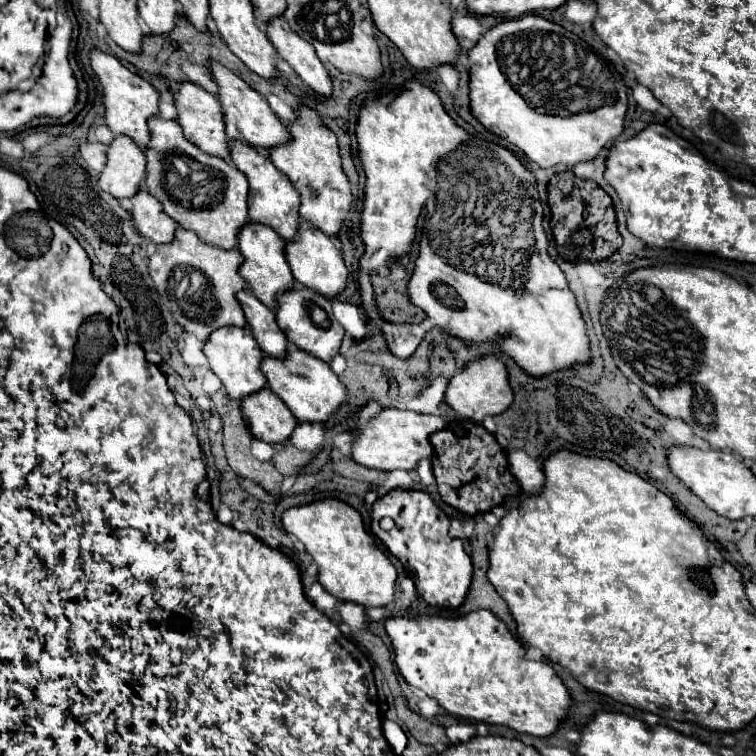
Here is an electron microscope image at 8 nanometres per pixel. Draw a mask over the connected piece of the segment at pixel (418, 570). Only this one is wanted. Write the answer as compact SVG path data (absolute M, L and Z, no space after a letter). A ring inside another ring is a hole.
M396 488L386 496L380 496L372 506L372 532L404 564L408 576L414 580L414 586L424 596L424 600L434 606L458 608L464 602L470 586L472 564L462 540L448 536L448 526L448 516L436 506L430 494L422 490ZM386 516L394 520L392 530L380 528L380 520Z

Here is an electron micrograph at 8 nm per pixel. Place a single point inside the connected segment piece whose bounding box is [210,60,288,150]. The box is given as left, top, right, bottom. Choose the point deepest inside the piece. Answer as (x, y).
(247, 116)

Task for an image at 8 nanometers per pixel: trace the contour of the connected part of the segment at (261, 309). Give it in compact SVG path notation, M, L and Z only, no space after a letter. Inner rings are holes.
M240 290L236 294L244 316L246 316L246 324L250 326L252 336L256 338L256 342L260 344L260 348L268 354L268 356L284 356L286 348L288 348L288 340L284 336L284 332L280 332L276 320L274 320L274 312L270 308L266 308L250 290Z

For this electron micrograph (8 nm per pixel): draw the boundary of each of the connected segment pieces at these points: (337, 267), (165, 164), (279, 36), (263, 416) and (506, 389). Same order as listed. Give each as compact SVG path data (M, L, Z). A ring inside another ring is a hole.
M312 226L310 228L300 228L294 236L294 240L286 242L286 260L290 264L292 276L302 286L306 286L310 290L316 290L326 298L338 296L346 286L348 270L344 266L342 252L332 244L332 240L328 236L324 236L324 232L312 228Z
M154 116L148 120L150 142L146 144L146 190L162 204L164 212L178 222L180 228L196 232L200 240L220 246L220 248L236 248L236 236L244 222L248 222L248 180L246 176L230 162L220 156L210 156L200 152L196 144L188 142L182 134L182 128L174 120L164 120L162 116ZM174 154L186 154L202 164L206 170L206 178L200 182L186 180L182 184L174 184L168 180L172 170L170 158Z
M274 16L266 26L266 36L274 44L276 52L292 66L292 70L320 96L332 94L332 84L328 70L318 60L312 44L302 40L288 22L284 22L284 16Z
M270 388L256 392L256 396L248 396L248 400L242 400L242 416L250 432L268 444L288 440L298 424L292 412L288 412L288 406Z
M496 354L480 356L472 362L468 362L460 372L456 372L450 380L450 386L446 390L444 398L456 412L456 418L482 422L486 414L502 414L514 400L514 392L508 380L508 368Z

